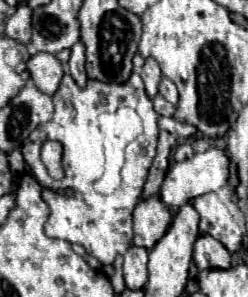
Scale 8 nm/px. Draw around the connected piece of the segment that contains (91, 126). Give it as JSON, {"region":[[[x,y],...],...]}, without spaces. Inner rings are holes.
{"region":[[[132,72],[122,84],[88,80],[84,88],[80,88],[70,74],[64,74],[62,84],[54,94],[54,104],[54,118],[40,124],[24,140],[20,151],[42,188],[54,192],[72,190],[90,206],[90,212],[74,224],[76,228],[54,230],[46,226],[46,234],[52,238],[64,238],[72,244],[82,244],[86,252],[98,258],[104,266],[112,264],[114,258],[124,254],[132,244],[132,212],[140,200],[148,170],[156,156],[158,114],[152,106],[152,98],[144,90],[140,74],[136,72]],[[128,114],[134,114],[134,118],[128,120]],[[48,140],[56,140],[64,148],[62,180],[54,180],[40,158],[40,148]]]}

